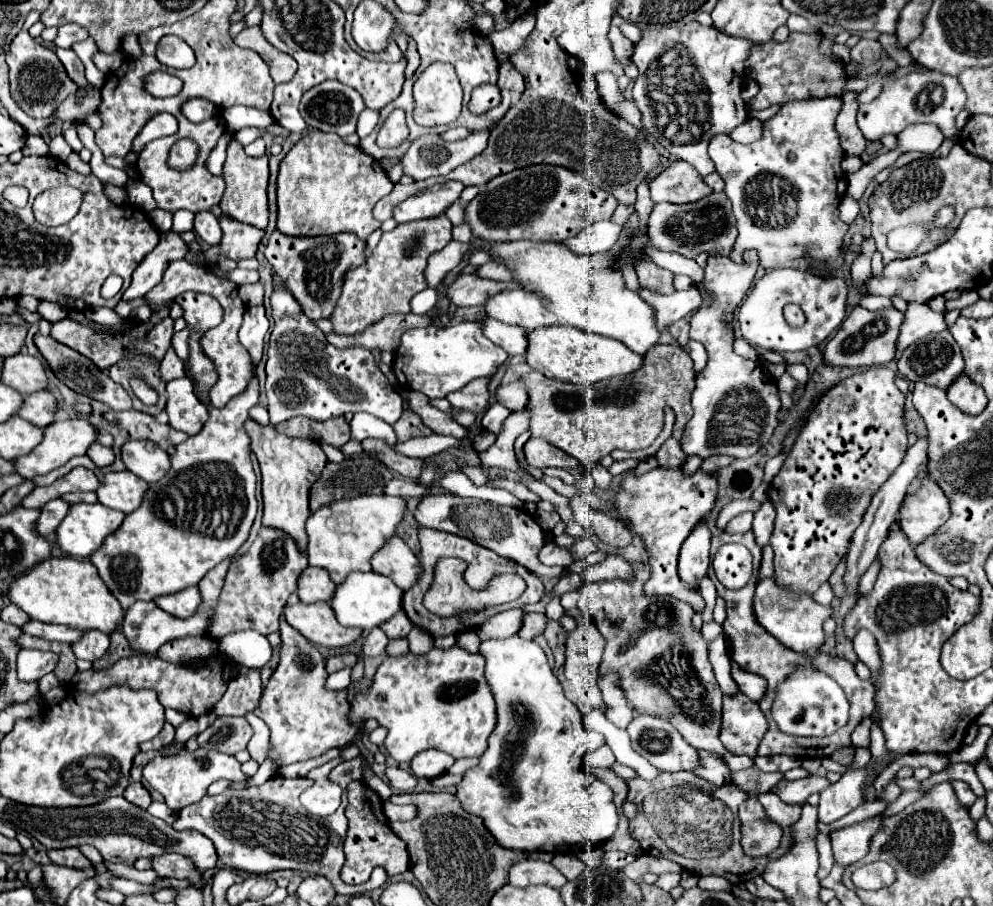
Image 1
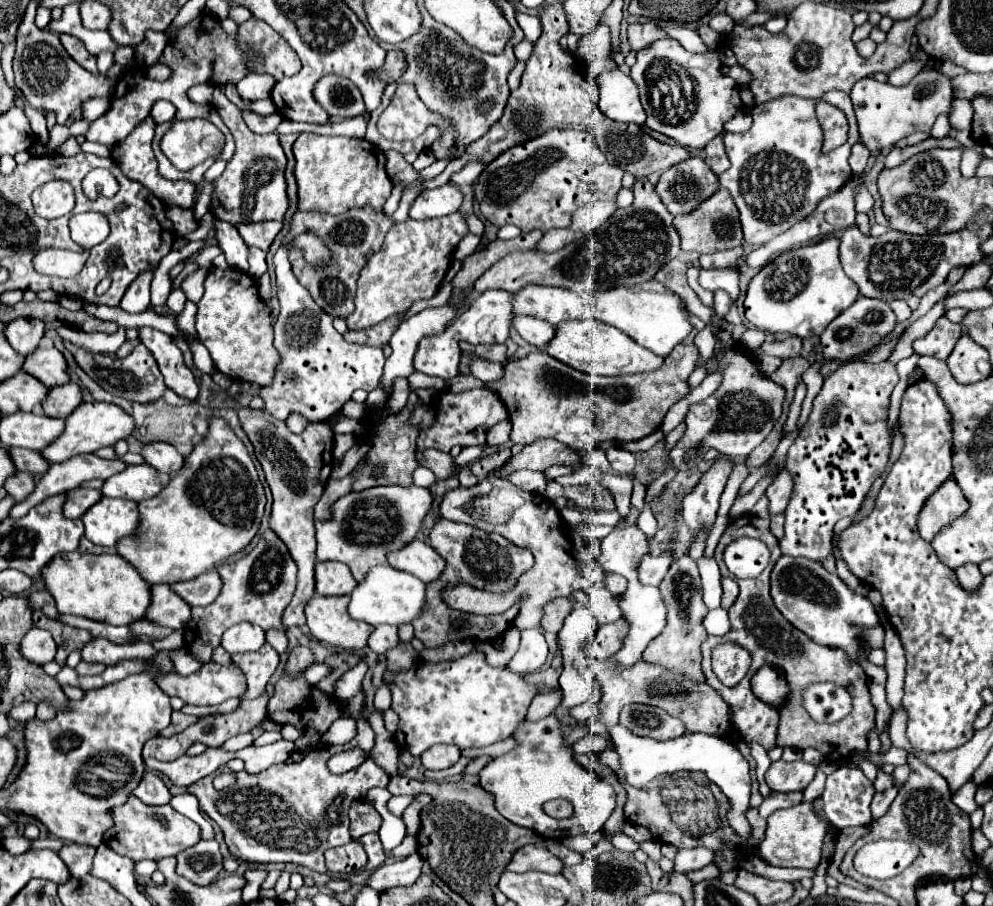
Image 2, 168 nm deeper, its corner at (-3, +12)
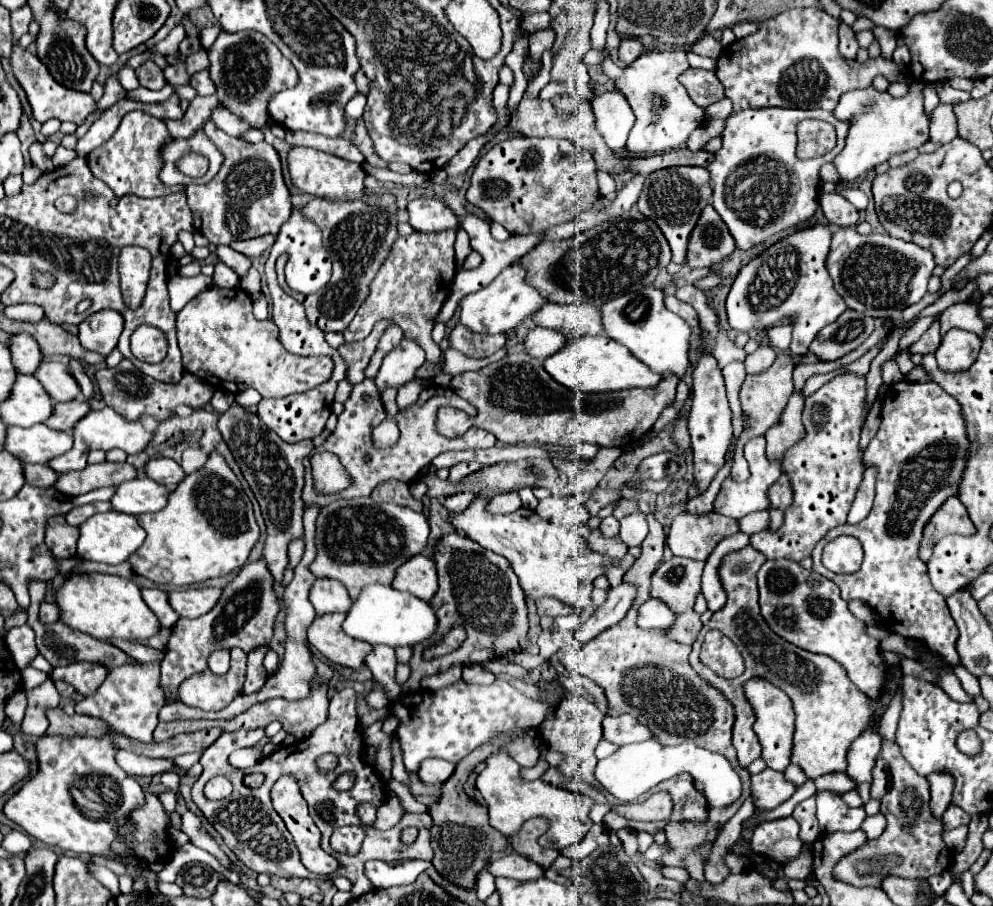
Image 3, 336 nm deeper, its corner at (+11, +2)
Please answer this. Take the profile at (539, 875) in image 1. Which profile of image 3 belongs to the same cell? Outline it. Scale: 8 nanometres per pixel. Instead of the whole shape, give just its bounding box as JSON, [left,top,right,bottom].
[488,853,544,881]

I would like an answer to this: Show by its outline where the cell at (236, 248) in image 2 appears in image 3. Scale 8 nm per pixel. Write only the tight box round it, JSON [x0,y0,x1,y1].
[216,247,252,279]

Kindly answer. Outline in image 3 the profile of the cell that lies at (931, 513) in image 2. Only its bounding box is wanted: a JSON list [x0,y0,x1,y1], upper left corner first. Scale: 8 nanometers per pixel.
[920,497,976,561]

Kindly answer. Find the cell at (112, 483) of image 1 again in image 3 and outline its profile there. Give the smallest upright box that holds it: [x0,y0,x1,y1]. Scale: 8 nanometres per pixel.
[112,477,170,515]

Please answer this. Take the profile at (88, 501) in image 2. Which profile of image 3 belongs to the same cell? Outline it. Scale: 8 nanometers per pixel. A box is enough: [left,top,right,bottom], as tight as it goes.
[66,501,112,525]

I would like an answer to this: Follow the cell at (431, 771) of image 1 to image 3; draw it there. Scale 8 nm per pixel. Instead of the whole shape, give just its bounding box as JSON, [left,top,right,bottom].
[418,759,454,783]

